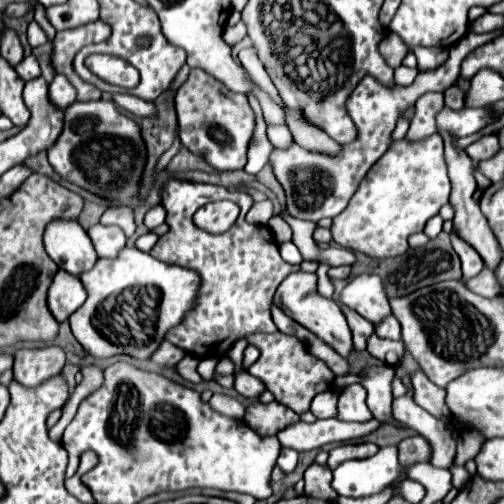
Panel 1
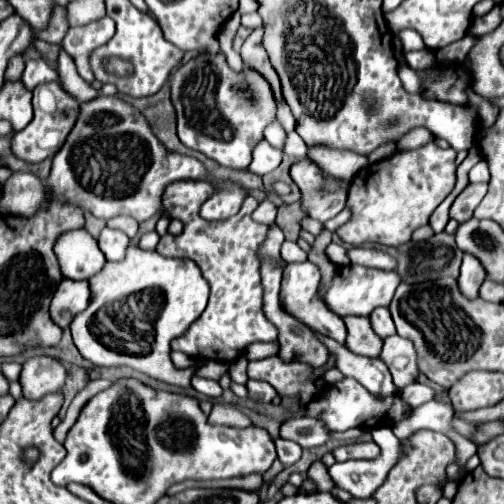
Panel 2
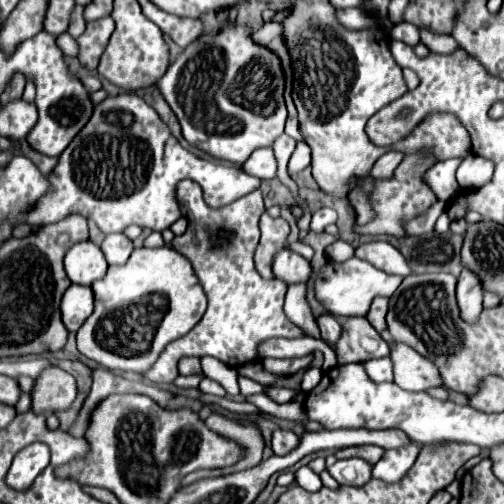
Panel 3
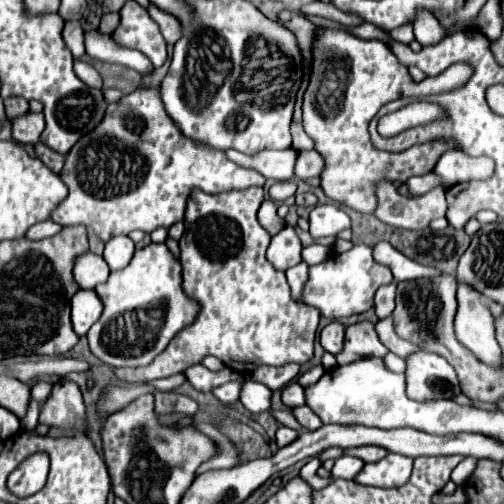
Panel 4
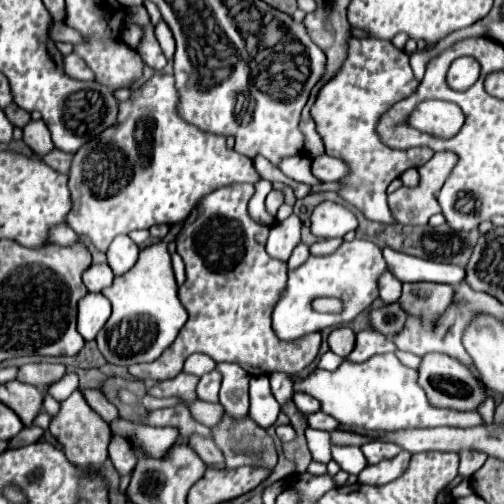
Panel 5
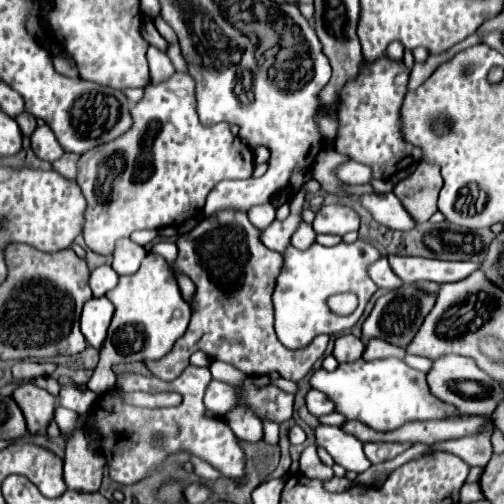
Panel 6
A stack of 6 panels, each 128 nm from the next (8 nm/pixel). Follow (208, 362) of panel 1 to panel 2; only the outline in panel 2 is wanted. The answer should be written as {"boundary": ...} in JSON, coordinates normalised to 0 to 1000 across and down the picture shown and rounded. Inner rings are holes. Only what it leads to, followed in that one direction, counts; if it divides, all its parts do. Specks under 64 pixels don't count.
{"boundary":[[[258,488],[250,500],[246,520],[210,520],[206,536],[198,536],[190,548],[183,548],[179,560],[179,607],[159,619],[139,643],[147,683],[155,698],[183,718],[187,726],[254,726],[274,738],[286,738],[310,754],[357,766],[377,774],[377,750],[383,748],[389,730],[401,726],[389,718],[381,730],[349,732],[337,714],[337,679],[353,667],[361,667],[377,643],[405,619],[413,599],[413,560],[397,544],[397,532],[369,512],[333,512],[317,508],[313,500],[290,500],[270,488]]]}

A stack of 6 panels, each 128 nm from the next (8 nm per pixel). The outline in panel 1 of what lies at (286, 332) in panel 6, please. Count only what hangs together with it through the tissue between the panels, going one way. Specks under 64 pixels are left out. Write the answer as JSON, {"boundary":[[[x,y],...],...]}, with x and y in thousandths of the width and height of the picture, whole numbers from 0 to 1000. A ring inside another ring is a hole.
{"boundary":[[[710,544],[690,552],[687,571],[675,579],[671,603],[706,615],[738,643],[750,643],[754,631],[774,623],[762,560],[750,544]]]}

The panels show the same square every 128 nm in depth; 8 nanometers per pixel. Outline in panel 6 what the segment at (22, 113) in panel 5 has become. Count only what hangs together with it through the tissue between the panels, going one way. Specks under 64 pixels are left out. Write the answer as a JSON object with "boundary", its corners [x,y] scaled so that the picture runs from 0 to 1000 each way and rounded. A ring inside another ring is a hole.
{"boundary":[[[56,222],[32,230],[32,242],[36,242],[36,250],[40,250],[40,258],[44,258],[44,266],[48,266],[52,274],[60,274],[63,262],[71,258],[71,234],[67,234],[63,226],[56,226]]]}

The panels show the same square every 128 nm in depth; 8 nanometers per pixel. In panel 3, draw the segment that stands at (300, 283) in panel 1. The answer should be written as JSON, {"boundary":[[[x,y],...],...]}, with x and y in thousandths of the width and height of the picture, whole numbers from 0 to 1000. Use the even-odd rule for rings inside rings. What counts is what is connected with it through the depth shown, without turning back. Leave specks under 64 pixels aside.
{"boundary":[[[563,488],[548,500],[540,516],[540,540],[544,548],[560,552],[567,563],[583,563],[587,556],[611,556],[619,544],[619,528],[595,504]],[[655,623],[631,631],[631,651],[635,651],[639,675],[647,675],[655,683],[667,683],[671,671],[675,671],[675,663],[679,663],[679,651],[675,651],[671,635],[663,627],[655,627]]]}

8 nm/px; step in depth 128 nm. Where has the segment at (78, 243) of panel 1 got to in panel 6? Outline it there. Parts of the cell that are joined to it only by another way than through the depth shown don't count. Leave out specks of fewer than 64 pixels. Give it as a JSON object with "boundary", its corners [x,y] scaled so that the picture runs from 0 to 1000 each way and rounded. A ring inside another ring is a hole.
{"boundary":[[[198,528],[179,544],[179,571],[190,591],[210,587],[222,571],[234,563],[234,544],[222,536],[222,528]]]}

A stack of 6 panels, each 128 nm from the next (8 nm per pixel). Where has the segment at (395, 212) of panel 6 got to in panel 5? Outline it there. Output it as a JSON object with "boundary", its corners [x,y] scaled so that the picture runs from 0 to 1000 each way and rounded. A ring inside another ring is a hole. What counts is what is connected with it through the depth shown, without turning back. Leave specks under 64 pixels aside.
{"boundary":[[[698,75],[690,119],[683,135],[631,183],[627,206],[619,214],[619,234],[635,254],[635,270],[647,290],[651,310],[667,310],[698,333],[690,357],[679,357],[683,373],[675,389],[706,409],[730,437],[758,444],[786,444],[770,413],[770,365],[813,333],[813,321],[849,321],[861,302],[853,294],[813,294],[782,298],[770,294],[746,250],[758,226],[790,198],[813,190],[829,175],[829,159],[817,147],[806,107],[778,91],[778,83],[738,79],[738,75]]]}

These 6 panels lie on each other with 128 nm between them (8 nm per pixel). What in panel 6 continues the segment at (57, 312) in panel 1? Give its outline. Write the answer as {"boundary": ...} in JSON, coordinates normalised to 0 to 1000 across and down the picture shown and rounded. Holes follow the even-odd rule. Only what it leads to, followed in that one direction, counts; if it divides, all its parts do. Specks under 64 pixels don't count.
{"boundary":[[[210,587],[183,591],[167,603],[163,631],[159,631],[163,659],[175,675],[175,683],[187,687],[190,694],[202,694],[202,687],[206,687],[222,623],[226,623],[226,607],[218,603],[218,595],[210,595]]]}

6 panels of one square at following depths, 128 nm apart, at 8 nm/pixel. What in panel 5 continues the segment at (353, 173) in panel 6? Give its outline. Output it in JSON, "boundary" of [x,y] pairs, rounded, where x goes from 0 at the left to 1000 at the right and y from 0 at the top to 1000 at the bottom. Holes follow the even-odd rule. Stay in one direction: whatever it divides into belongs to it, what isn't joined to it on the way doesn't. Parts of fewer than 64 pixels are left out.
{"boundary":[[[631,310],[619,317],[619,341],[635,349],[639,361],[667,361],[694,345],[694,333],[683,317],[659,310]]]}

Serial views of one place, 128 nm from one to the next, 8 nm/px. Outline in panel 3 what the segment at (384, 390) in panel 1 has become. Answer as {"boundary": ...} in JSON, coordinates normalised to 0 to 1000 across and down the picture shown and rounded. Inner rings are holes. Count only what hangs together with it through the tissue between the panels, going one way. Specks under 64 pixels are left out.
{"boundary":[[[587,560],[571,567],[571,583],[567,583],[567,603],[563,603],[563,619],[571,623],[571,631],[583,643],[595,643],[611,667],[619,671],[635,671],[627,635],[619,627],[615,603],[607,595],[607,575],[611,575],[611,560]],[[754,710],[754,714],[730,714],[722,718],[730,746],[738,746],[738,754],[746,758],[766,758],[766,754],[782,754],[782,722],[774,710]]]}

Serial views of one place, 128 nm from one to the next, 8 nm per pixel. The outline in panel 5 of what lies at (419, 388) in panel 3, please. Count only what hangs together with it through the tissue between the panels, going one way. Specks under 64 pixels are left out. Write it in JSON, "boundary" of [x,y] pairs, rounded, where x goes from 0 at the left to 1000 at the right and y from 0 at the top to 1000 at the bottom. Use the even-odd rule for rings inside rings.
{"boundary":[[[857,698],[849,706],[837,710],[837,722],[829,730],[829,754],[833,766],[845,774],[849,794],[857,794],[857,802],[865,806],[881,806],[881,810],[901,810],[901,813],[948,813],[948,806],[968,790],[964,786],[964,770],[952,762],[956,754],[937,742],[937,734],[929,726],[921,726],[913,714],[877,702],[877,698]]]}

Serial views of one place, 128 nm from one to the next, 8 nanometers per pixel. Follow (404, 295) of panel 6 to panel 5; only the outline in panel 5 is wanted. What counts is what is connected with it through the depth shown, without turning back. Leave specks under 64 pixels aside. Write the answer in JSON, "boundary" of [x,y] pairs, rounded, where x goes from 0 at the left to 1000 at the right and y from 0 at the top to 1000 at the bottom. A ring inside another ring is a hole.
{"boundary":[[[794,599],[758,603],[734,619],[734,647],[766,671],[782,671],[790,659],[798,659],[810,627],[813,623],[794,607]]]}

